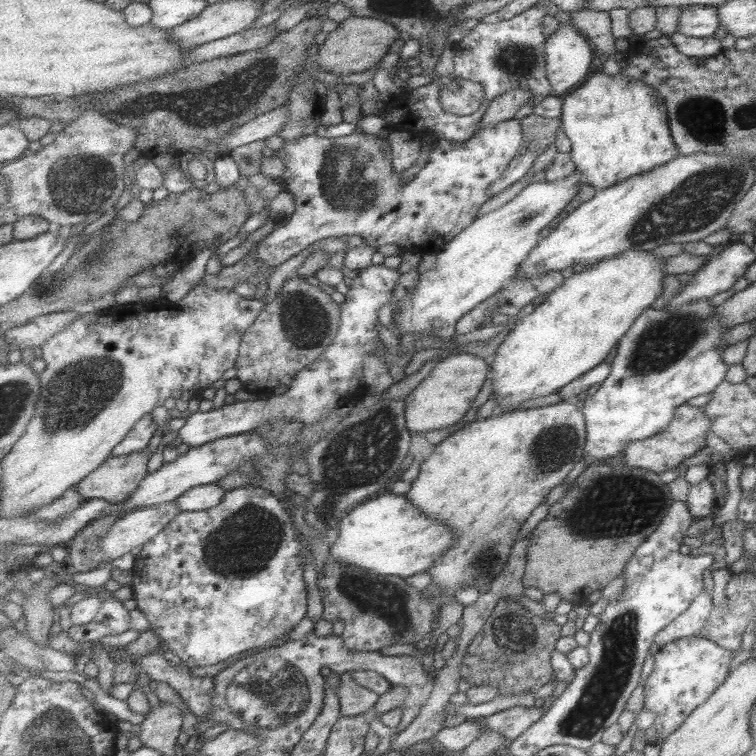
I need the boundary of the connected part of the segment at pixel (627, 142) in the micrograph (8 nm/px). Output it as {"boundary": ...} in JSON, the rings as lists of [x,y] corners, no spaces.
{"boundary":[[[603,72],[593,73],[581,87],[565,96],[560,109],[560,130],[571,142],[571,150],[568,152],[571,162],[581,172],[581,181],[596,190],[607,188],[629,176],[643,174],[659,164],[673,160],[679,154],[670,135],[666,106],[659,92],[647,84],[634,83],[621,72],[615,76],[607,76]]]}

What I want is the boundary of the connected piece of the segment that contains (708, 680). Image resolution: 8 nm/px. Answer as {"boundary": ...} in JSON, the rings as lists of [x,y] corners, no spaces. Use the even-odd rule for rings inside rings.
{"boundary":[[[689,635],[660,646],[653,655],[653,669],[644,680],[643,708],[655,713],[652,728],[659,739],[672,734],[686,717],[722,684],[730,672],[732,651],[703,638]]]}

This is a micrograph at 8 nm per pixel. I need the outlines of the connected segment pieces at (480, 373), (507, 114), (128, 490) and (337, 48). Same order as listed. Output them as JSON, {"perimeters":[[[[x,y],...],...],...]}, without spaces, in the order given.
{"perimeters":[[[[455,354],[440,360],[420,384],[405,398],[407,427],[414,433],[441,430],[456,424],[469,410],[483,380],[488,364],[471,354]]],[[[511,89],[495,98],[486,108],[485,114],[480,119],[477,129],[496,125],[513,118],[517,109],[527,103],[527,98],[532,96],[527,89]]],[[[147,447],[141,452],[109,457],[101,467],[78,484],[81,496],[88,500],[126,502],[147,478],[150,456]]],[[[355,16],[341,21],[334,31],[331,31],[323,44],[318,47],[316,62],[326,72],[338,76],[363,72],[378,64],[389,52],[389,46],[399,39],[399,28],[386,20],[371,17]]]]}

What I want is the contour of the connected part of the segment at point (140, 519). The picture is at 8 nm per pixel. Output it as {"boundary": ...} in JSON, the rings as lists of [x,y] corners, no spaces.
{"boundary":[[[174,501],[125,513],[101,539],[105,559],[121,558],[133,548],[151,542],[181,511]]]}

